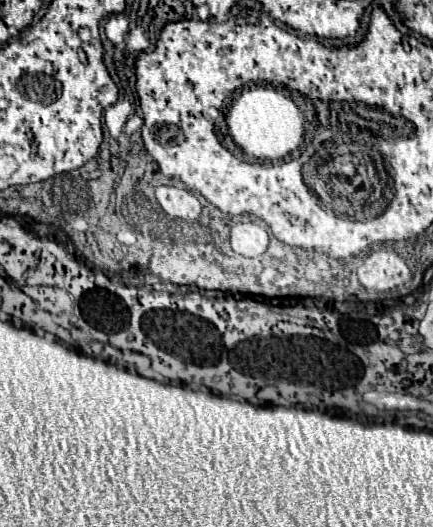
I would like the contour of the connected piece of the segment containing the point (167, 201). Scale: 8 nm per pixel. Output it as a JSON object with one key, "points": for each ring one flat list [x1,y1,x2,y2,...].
{"points":[[159,186,155,190,155,198,157,198,159,206,165,210,165,214,169,214,171,218,197,220,201,214,199,200,185,188]]}

